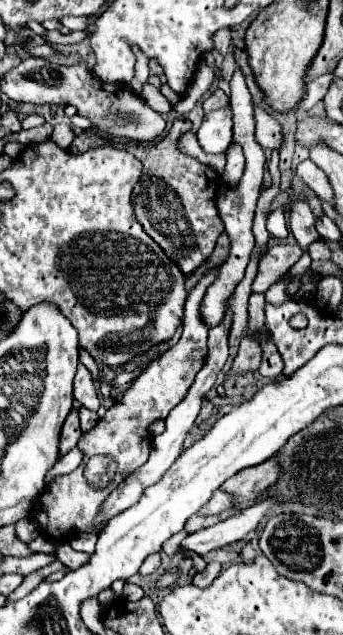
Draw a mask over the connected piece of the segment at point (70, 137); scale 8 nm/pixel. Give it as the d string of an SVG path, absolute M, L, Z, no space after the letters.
M56 125L54 127L54 133L52 133L52 139L62 147L62 149L68 149L70 147L70 143L74 141L74 131L72 131L72 127L70 125Z

